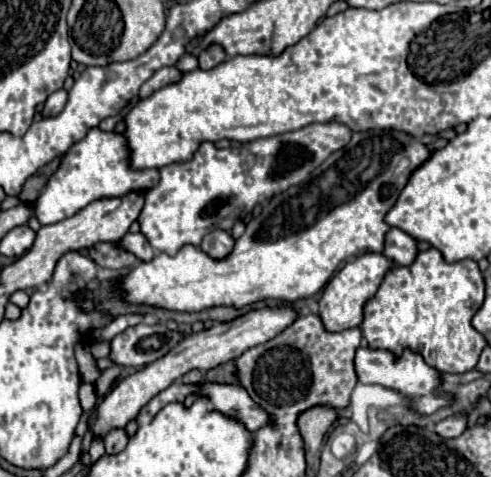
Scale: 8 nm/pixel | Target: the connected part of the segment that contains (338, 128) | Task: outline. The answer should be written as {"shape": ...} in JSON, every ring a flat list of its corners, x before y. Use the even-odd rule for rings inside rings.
{"shape":[[313,123,299,131,281,133,265,139,255,139,241,149,217,149,213,143,201,143,195,157,187,163,173,163,163,167,161,181,153,189,145,193,145,207,139,215,141,233,149,239,151,247,155,251,165,251,169,255,177,253,183,245,199,245,203,235,207,235,213,229,225,229,231,231,233,223,239,217,245,217,257,203,271,199,273,195,283,193,291,185,297,185,309,177,311,171,315,171,331,153,345,147,351,139,351,131,341,123]]}

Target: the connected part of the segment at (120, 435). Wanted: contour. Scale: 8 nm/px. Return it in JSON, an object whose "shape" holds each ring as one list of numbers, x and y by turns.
{"shape":[[113,429,113,431,107,433,105,439,103,439,107,453,121,453,121,449,125,449,127,441,129,441,129,437,125,435,123,429]]}

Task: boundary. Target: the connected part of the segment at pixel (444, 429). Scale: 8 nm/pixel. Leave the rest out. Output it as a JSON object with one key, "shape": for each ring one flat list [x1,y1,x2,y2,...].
{"shape":[[459,415,459,417,449,417,449,419,443,419,435,425,435,433,439,437,445,437,445,439,453,439,453,437,459,437,463,431,465,431,465,415]]}

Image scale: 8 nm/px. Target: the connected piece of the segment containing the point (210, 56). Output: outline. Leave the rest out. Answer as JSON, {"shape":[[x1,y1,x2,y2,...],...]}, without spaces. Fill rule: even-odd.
{"shape":[[209,45,199,53,199,67,201,69,213,69,215,65,223,63,227,59,225,49,221,49,221,45]]}

